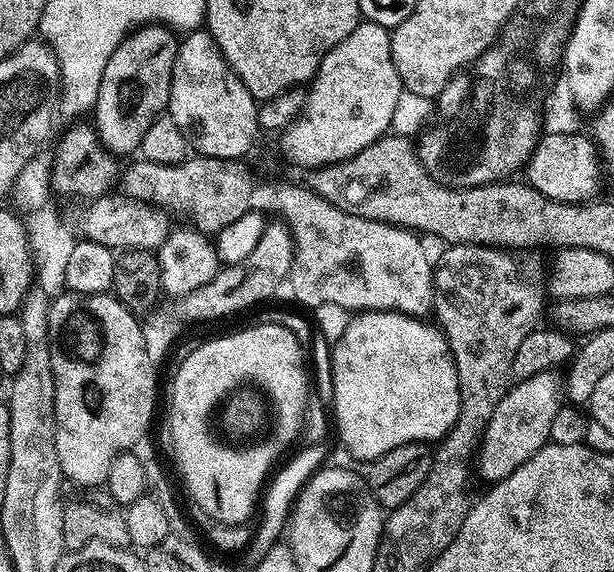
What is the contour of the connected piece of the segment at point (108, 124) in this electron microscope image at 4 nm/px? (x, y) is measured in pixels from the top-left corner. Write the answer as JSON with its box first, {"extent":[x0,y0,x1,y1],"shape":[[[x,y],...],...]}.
{"extent":[92,25,180,157],"shape":[[[151,25],[133,31],[108,57],[104,77],[100,77],[100,93],[92,108],[92,126],[102,146],[115,157],[135,154],[148,125],[170,106],[172,69],[180,39],[168,27]]]}

